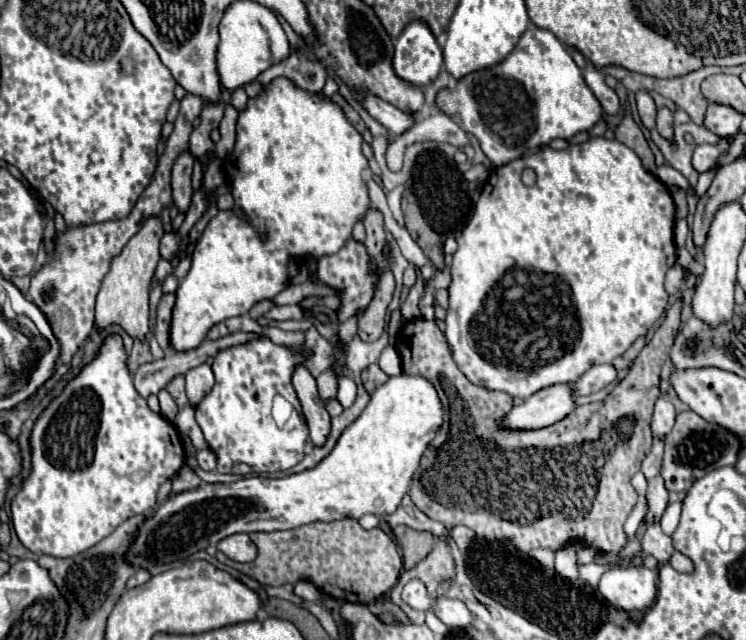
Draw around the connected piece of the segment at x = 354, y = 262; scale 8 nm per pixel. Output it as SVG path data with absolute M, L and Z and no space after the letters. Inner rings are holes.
M348 240L342 246L342 250L336 252L334 256L320 258L318 260L318 280L326 286L342 290L342 306L338 310L340 322L350 318L352 314L360 314L368 306L368 302L372 300L372 290L374 290L374 284L376 284L376 276L368 270L366 246L356 242L356 240Z

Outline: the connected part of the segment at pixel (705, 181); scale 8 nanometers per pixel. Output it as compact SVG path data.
M708 170L708 172L700 174L698 184L692 188L692 192L694 192L694 196L696 196L696 198L700 198L700 196L702 196L702 194L708 190L708 186L710 186L710 182L712 182L714 174L716 174L716 170Z

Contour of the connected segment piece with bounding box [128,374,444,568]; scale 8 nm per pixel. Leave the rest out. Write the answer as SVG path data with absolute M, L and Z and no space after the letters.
M398 374L390 376L386 384L378 386L372 392L370 404L366 410L344 430L336 448L326 456L316 468L304 470L300 474L292 474L286 478L242 478L228 484L200 484L196 490L188 490L168 498L164 504L154 508L152 518L146 518L138 530L136 540L128 550L128 562L138 568L148 568L154 564L168 564L180 558L192 556L196 550L204 550L208 544L218 544L220 538L238 534L238 532L274 532L288 530L308 522L332 522L342 520L346 516L360 518L368 512L378 516L392 514L404 494L410 488L412 476L420 466L420 458L428 444L434 440L442 426L444 406L438 398L438 392L432 382L422 376Z

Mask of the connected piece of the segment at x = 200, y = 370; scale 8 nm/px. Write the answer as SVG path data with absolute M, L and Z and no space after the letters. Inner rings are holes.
M200 364L198 368L192 368L186 372L186 394L190 406L198 406L202 398L212 390L214 386L214 374L208 364Z

